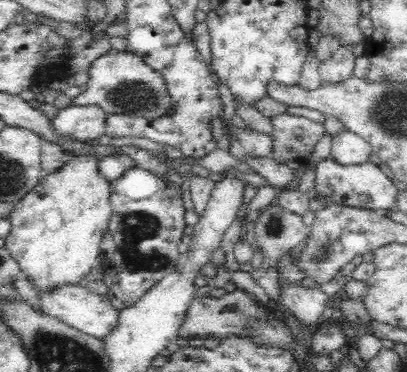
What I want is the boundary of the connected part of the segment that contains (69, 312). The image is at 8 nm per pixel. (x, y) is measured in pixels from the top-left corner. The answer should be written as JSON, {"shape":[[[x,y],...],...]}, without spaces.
{"shape":[[[84,283],[61,285],[59,288],[50,289],[38,294],[40,311],[52,316],[60,322],[68,324],[76,331],[83,332],[96,339],[104,339],[108,332],[112,331],[119,318],[119,310],[116,310],[108,296],[98,295],[88,291]]]}

